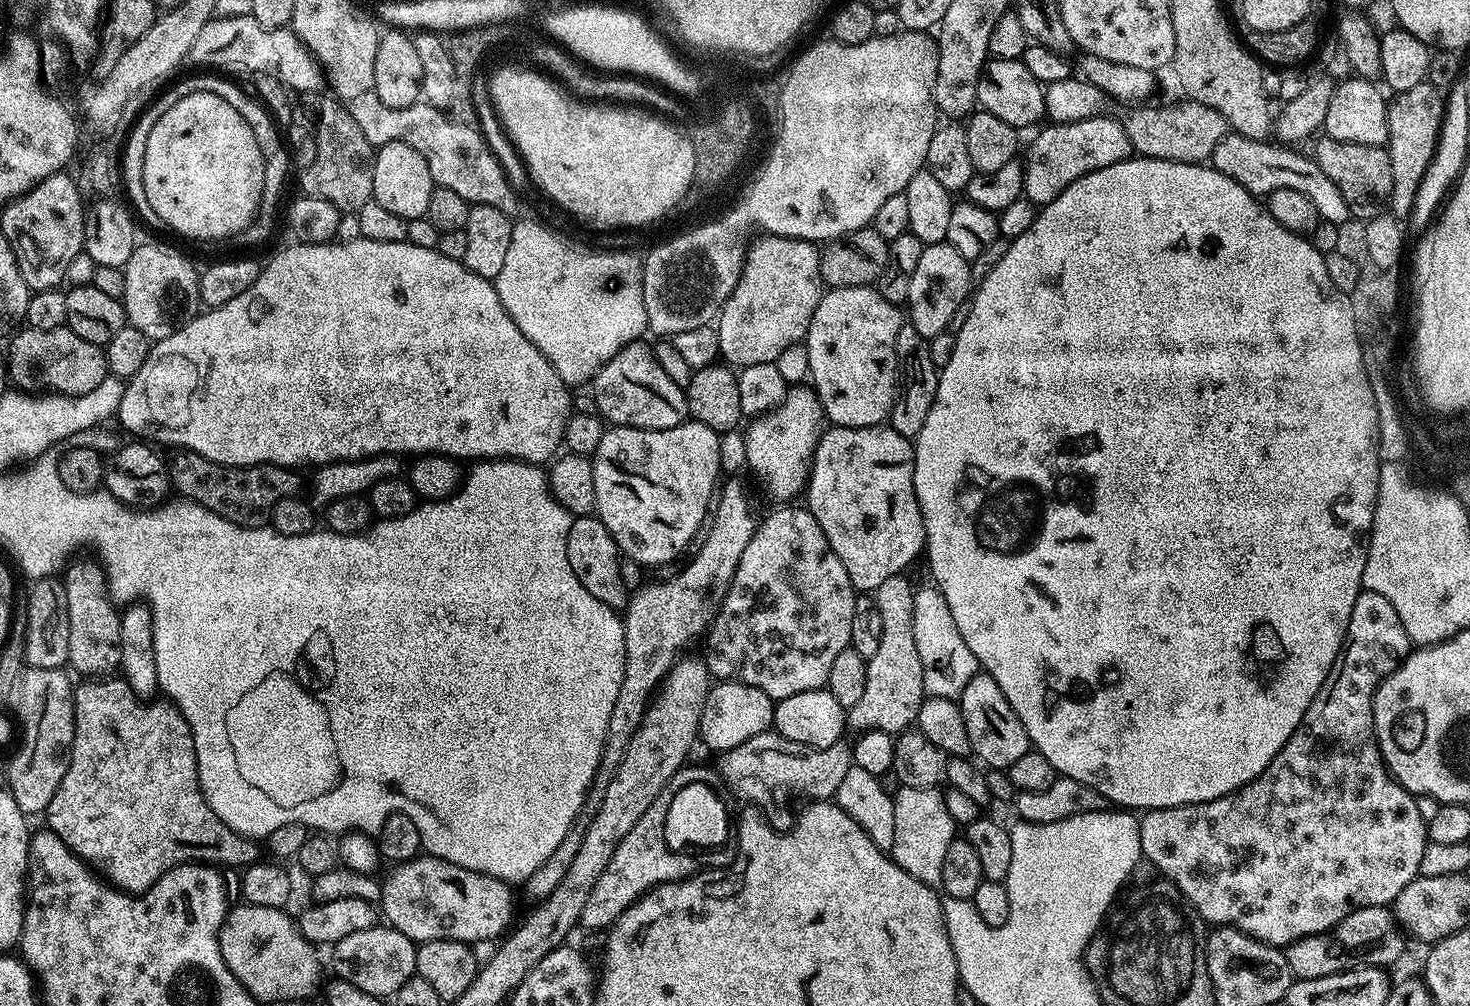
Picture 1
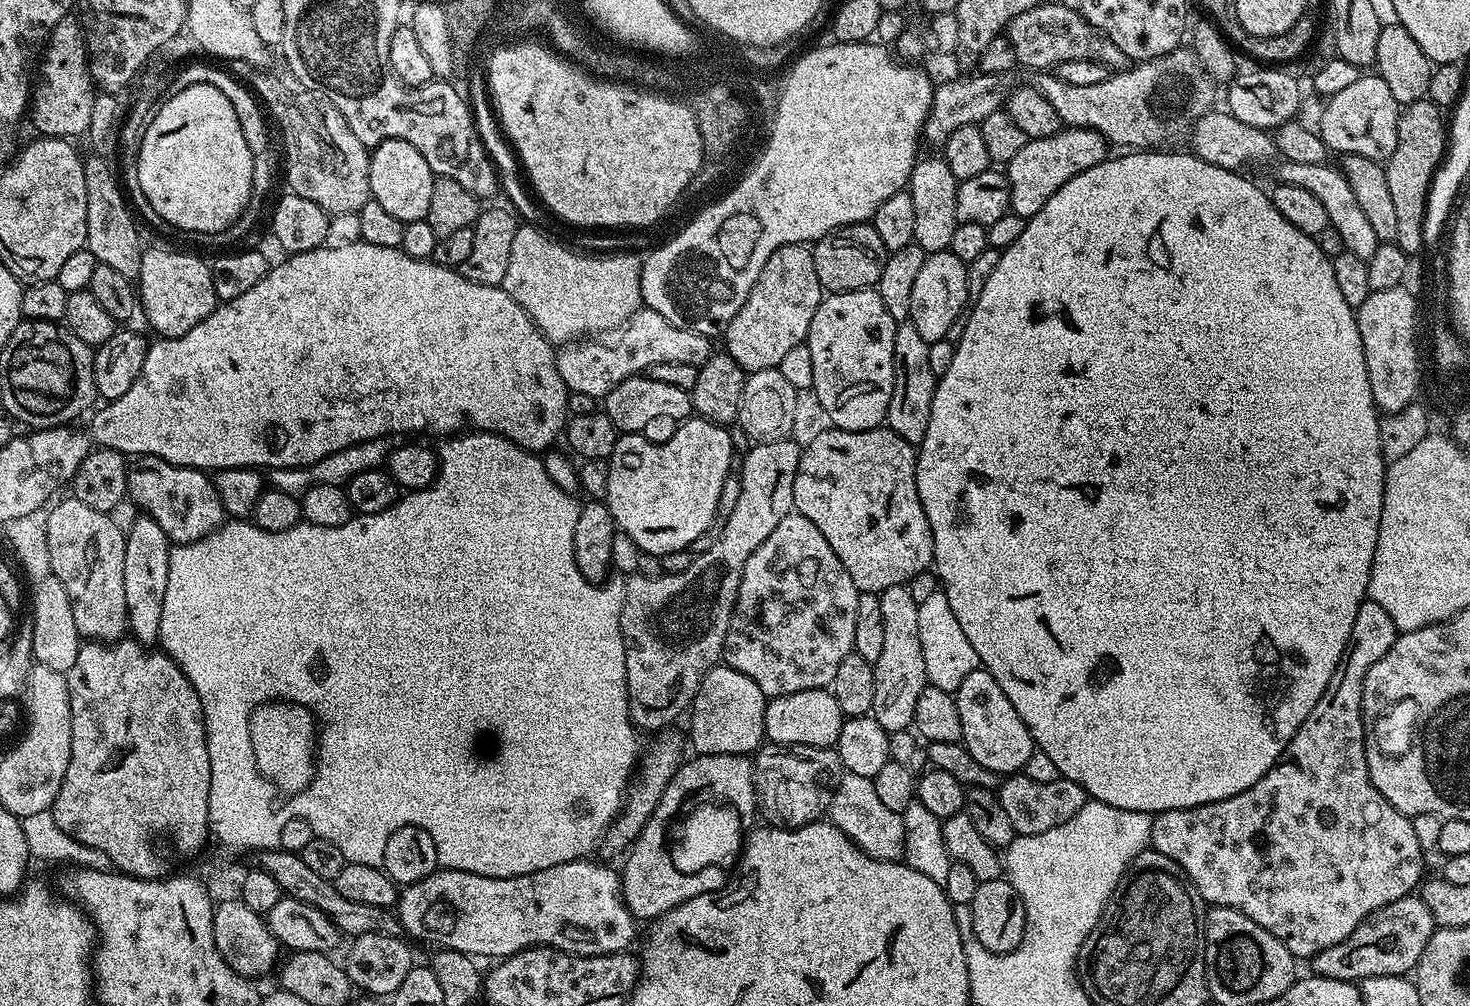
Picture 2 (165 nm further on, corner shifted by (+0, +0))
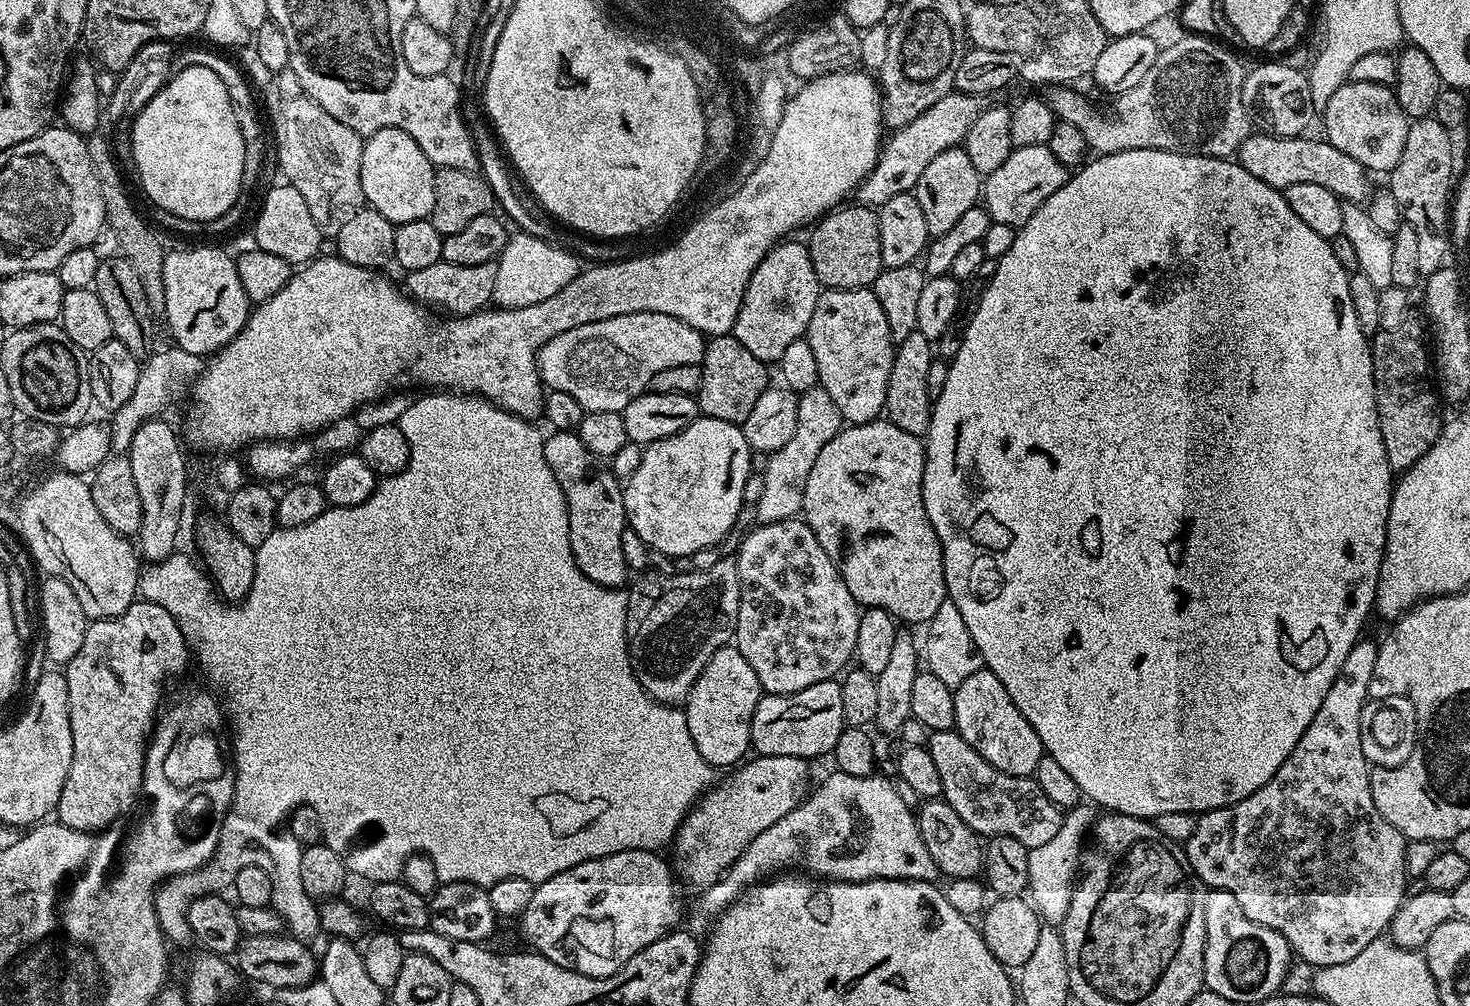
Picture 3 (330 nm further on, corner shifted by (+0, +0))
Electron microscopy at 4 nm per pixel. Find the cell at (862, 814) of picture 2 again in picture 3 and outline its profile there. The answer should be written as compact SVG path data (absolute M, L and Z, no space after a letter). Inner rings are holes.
M839 770L832 773L811 789L810 795L801 800L786 818L778 818L774 826L762 830L750 846L729 866L724 877L717 884L712 884L699 893L700 901L696 904L696 913L686 920L687 931L696 934L704 923L715 921L717 915L724 911L729 904L733 904L738 897L754 884L761 883L765 878L771 877L777 870L797 869L811 874L816 878L830 880L849 880L862 882L863 880L931 880L937 879L936 863L930 858L930 850L926 850L926 842L922 842L922 834L916 825L913 809L898 798L898 790L893 781L888 781L881 774L870 776L855 776Z

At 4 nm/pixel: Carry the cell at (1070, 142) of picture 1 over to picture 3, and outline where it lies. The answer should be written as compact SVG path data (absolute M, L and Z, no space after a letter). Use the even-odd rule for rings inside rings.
M1047 144L1038 146L1022 146L1013 148L1010 158L998 166L990 175L982 180L982 206L987 210L988 217L993 224L1005 224L1011 228L1019 229L1054 194L1068 181L1070 169L1058 162Z

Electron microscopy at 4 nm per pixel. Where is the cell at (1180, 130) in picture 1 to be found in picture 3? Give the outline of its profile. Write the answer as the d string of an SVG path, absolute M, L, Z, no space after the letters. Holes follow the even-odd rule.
M1260 130L1255 134L1249 134L1242 142L1238 153L1238 162L1254 178L1266 182L1271 188L1284 189L1286 186L1295 186L1297 182L1310 182L1317 186L1326 186L1339 198L1341 202L1349 204L1364 204L1374 191L1371 184L1370 173L1350 154L1342 154L1338 146L1334 146L1326 138L1320 140L1307 140L1307 135L1294 137L1278 137L1269 135Z

